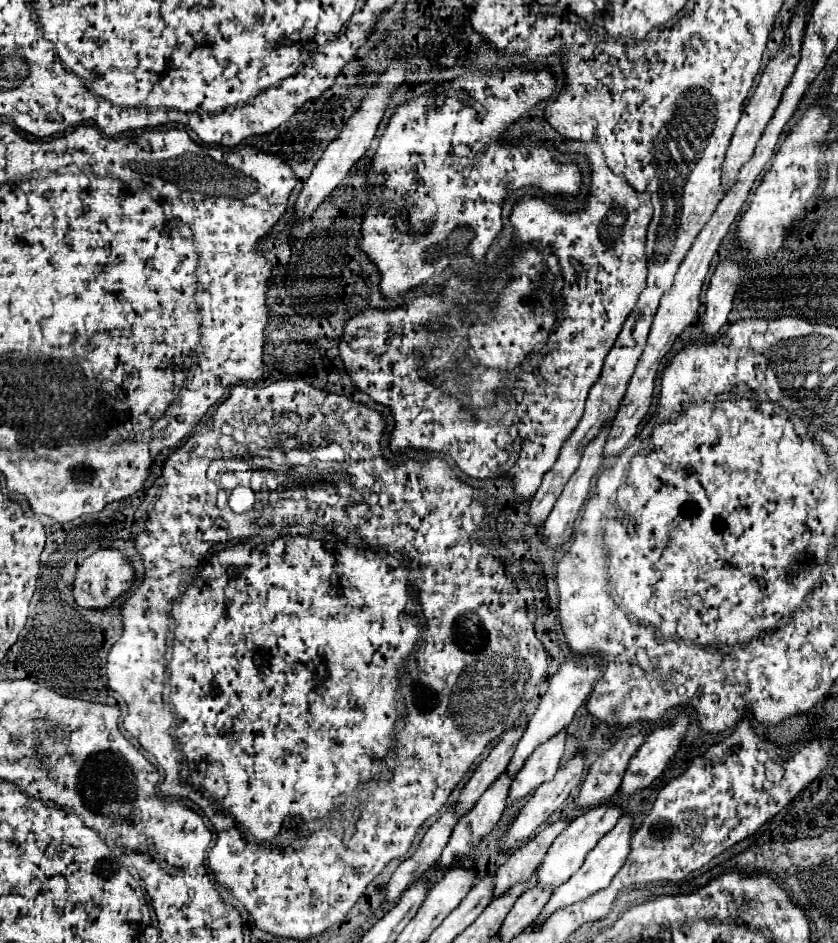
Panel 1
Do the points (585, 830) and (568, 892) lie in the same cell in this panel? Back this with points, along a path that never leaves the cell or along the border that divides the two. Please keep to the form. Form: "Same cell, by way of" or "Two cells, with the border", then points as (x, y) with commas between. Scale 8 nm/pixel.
Two cells, with the border (553, 891), (564, 884), (564, 882), (567, 882), (580, 869), (588, 852), (598, 844), (600, 838), (603, 838), (614, 828), (621, 816)

